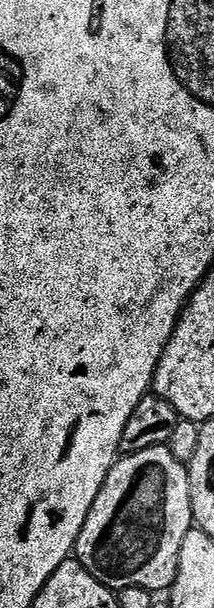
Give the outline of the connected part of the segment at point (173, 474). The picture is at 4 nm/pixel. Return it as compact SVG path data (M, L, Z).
M169 445L153 446L119 457L104 480L104 488L100 488L100 496L96 496L96 504L92 504L92 512L88 512L88 520L84 520L76 547L77 561L109 590L117 592L124 588L144 588L166 592L174 585L180 544L184 544L184 536L188 536L194 526L194 513L187 463L183 459L181 462L170 449Z

